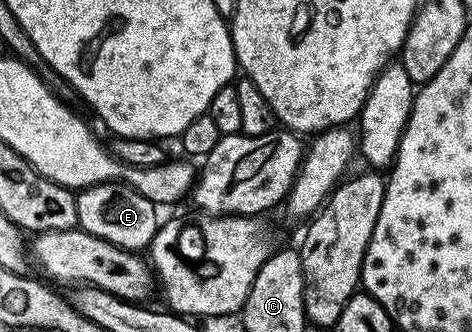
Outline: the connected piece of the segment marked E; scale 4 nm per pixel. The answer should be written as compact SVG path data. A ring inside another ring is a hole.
M119 181L83 188L76 196L76 204L79 230L90 233L102 241L110 241L122 249L140 253L155 237L158 228L157 204L151 203L149 199L142 197L142 193L124 186Z

